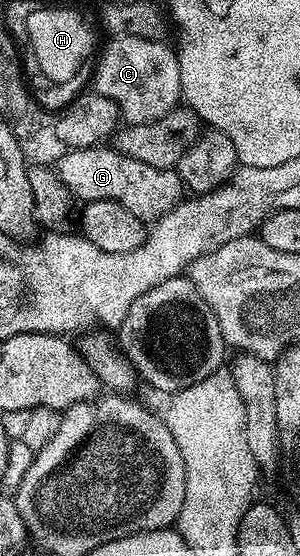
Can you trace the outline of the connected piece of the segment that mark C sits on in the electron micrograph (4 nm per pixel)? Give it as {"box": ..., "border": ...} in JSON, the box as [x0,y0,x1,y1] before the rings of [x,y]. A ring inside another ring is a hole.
{"box":[92,34,182,126],"border":[[[119,34],[97,55],[98,64],[93,71],[92,86],[97,93],[117,103],[121,117],[131,126],[151,122],[179,105],[182,98],[180,76],[182,66],[177,53],[166,47],[165,41],[153,42],[140,36]]]}

